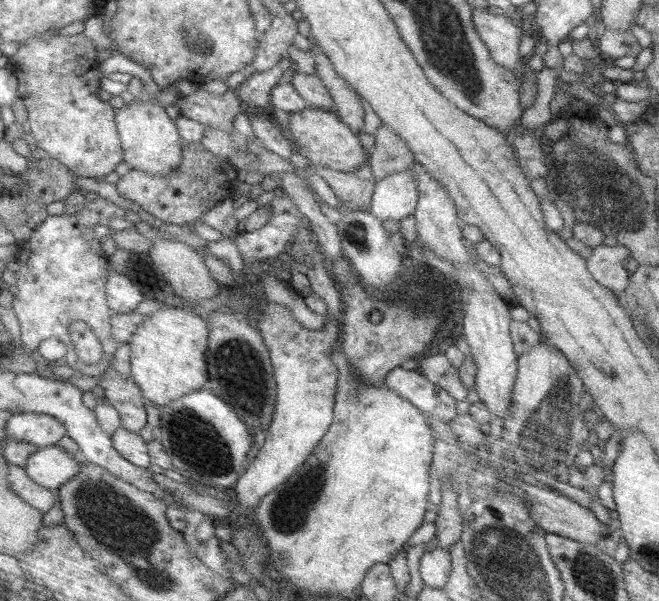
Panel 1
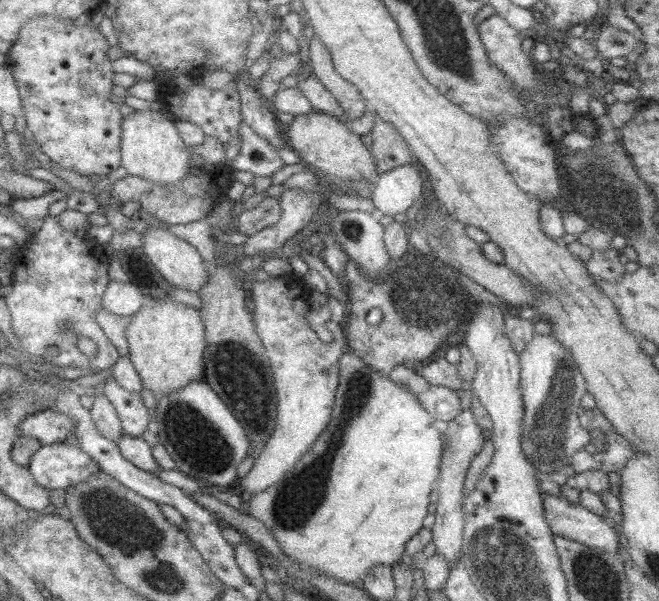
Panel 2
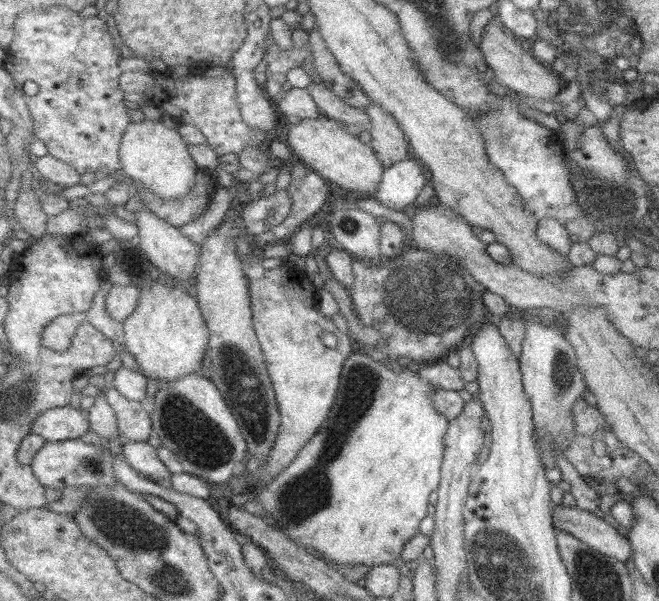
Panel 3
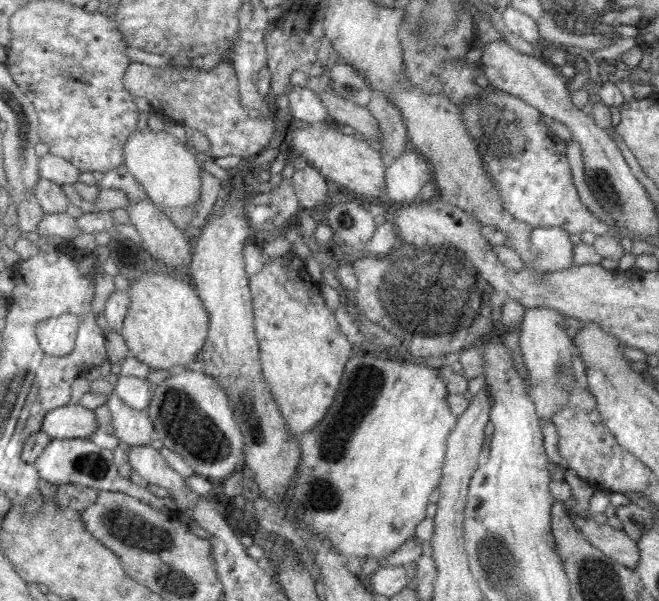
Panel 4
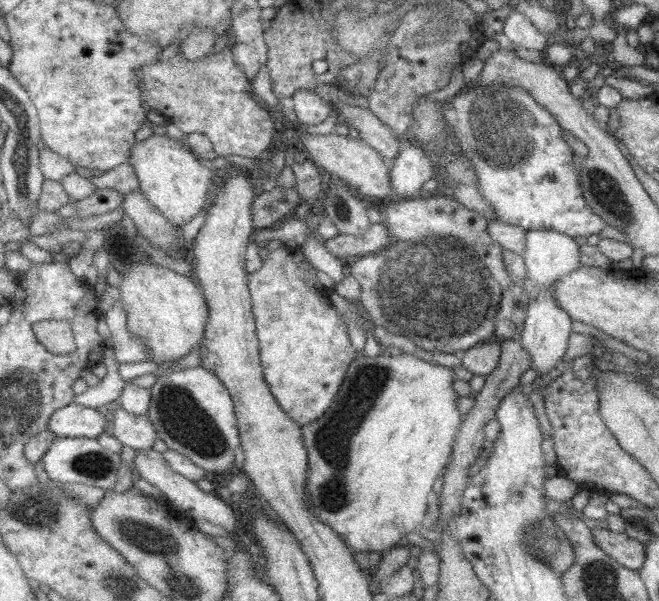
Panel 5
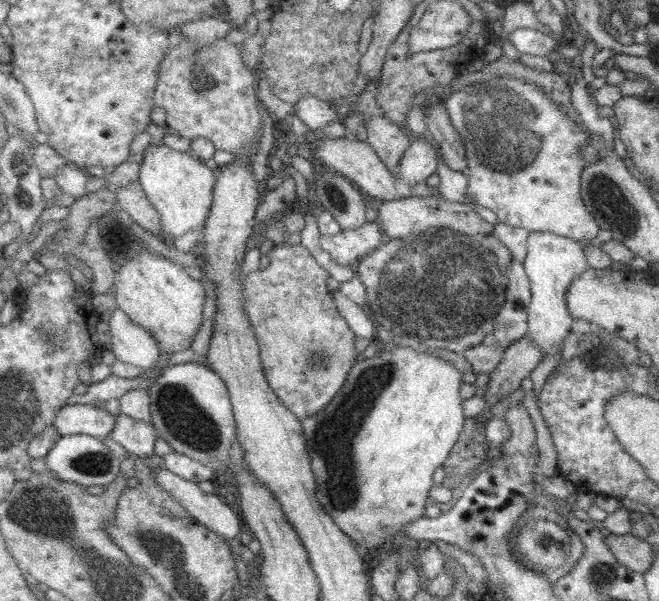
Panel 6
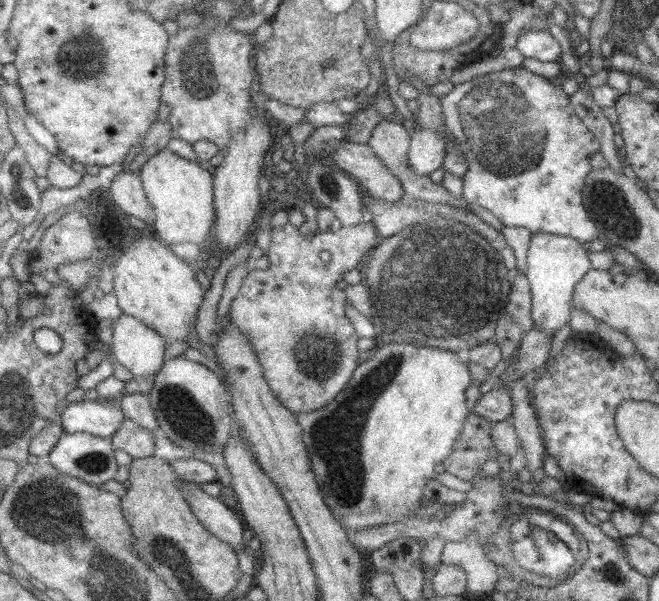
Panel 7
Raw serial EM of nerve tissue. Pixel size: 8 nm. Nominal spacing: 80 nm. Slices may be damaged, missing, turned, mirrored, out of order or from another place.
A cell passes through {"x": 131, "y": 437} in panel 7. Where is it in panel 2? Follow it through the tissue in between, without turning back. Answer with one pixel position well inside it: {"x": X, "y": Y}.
{"x": 135, "y": 417}

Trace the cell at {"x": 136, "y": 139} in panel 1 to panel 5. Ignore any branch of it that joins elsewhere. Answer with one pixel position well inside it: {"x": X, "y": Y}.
{"x": 172, "y": 177}

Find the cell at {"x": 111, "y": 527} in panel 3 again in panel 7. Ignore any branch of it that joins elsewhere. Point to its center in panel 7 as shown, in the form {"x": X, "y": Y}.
{"x": 201, "y": 570}

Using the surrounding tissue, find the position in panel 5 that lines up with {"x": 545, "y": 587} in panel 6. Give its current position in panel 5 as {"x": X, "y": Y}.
{"x": 545, "y": 587}

